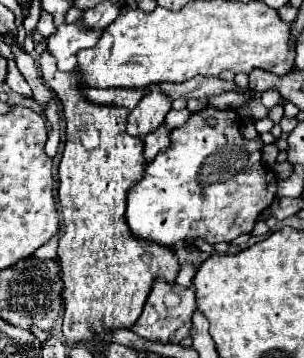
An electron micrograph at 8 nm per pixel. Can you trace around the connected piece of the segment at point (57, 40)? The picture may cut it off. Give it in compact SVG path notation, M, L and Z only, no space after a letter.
M83 22L62 23L58 33L46 39L46 49L56 57L60 71L76 69L76 55L80 49L93 47L103 30L93 30Z

